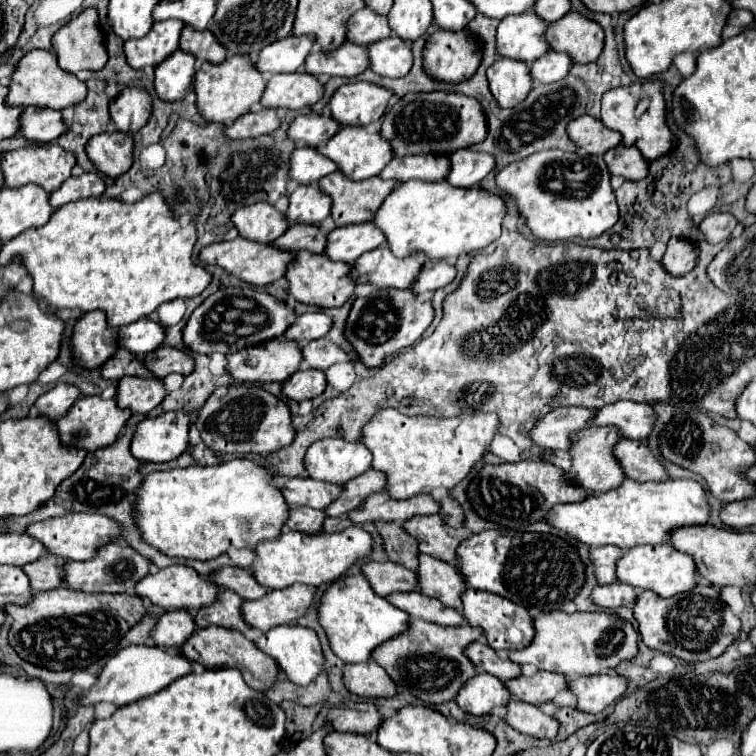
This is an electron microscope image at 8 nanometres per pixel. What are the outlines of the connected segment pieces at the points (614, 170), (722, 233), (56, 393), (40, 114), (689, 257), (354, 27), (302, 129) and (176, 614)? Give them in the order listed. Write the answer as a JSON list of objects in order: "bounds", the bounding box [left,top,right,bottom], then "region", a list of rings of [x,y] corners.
[{"bounds":[604,147,648,181],"region":[[[624,147],[624,151],[610,149],[604,161],[612,175],[622,175],[628,181],[640,181],[648,173],[648,163],[636,147]]]},{"bounds":[700,213,736,243],"region":[[[710,213],[700,223],[700,231],[704,233],[708,243],[728,241],[734,227],[736,227],[736,219],[730,213]]]},{"bounds":[34,383,80,421],"region":[[[58,383],[48,393],[44,393],[36,403],[34,409],[40,417],[46,417],[50,421],[56,421],[58,417],[66,415],[68,409],[74,405],[74,401],[80,397],[80,391],[72,385]]]},{"bounds":[20,107,66,143],"region":[[[26,107],[20,115],[20,133],[36,143],[50,143],[66,131],[62,113],[54,109]]]},{"bounds":[662,237,698,277],"region":[[[672,237],[662,257],[662,267],[674,277],[682,277],[688,271],[692,271],[692,267],[696,265],[696,257],[698,257],[698,249],[694,243]]]},{"bounds":[346,9,390,45],"region":[[[362,9],[356,11],[350,19],[348,19],[348,33],[346,33],[346,41],[356,43],[356,45],[370,45],[376,43],[380,39],[390,37],[390,27],[386,17],[376,15],[370,9]]]},{"bounds":[286,113,338,147],"region":[[[308,113],[308,115],[298,115],[290,123],[286,135],[290,135],[290,139],[298,145],[302,143],[308,147],[318,147],[322,145],[322,141],[328,141],[336,131],[338,123],[334,119]]]},{"bounds":[152,609,196,649],"region":[[[178,609],[178,611],[168,611],[160,617],[158,625],[152,631],[152,639],[156,645],[160,647],[174,647],[180,649],[186,639],[190,639],[190,635],[196,631],[196,623],[194,617],[186,611],[186,609]]]}]

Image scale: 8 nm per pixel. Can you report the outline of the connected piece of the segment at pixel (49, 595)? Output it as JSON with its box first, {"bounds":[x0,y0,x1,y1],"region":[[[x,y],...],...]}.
{"bounds":[4,587,146,671],"region":[[[66,587],[40,591],[30,605],[6,605],[4,611],[12,617],[8,639],[16,653],[34,665],[52,671],[86,669],[96,661],[110,657],[124,635],[146,615],[144,599],[140,595],[82,595],[80,591],[70,591]]]}

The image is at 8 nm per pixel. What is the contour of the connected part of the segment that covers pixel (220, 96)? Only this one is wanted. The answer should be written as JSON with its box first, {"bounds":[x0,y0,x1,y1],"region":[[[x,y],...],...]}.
{"bounds":[194,55,266,125],"region":[[[234,55],[220,65],[202,63],[202,67],[196,71],[194,77],[198,113],[204,117],[206,123],[230,125],[244,113],[248,113],[252,103],[260,101],[264,87],[266,87],[266,79],[262,73],[254,69],[254,61],[248,55]]]}

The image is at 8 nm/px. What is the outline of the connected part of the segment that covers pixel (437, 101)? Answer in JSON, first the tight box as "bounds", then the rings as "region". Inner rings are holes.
{"bounds":[380,93,486,157],"region":[[[406,93],[384,115],[380,127],[382,139],[392,143],[396,157],[406,155],[450,155],[458,149],[468,149],[486,139],[486,117],[482,105],[460,93]]]}

